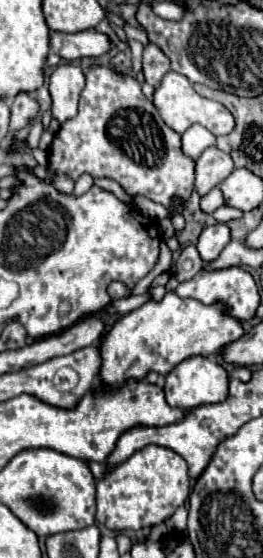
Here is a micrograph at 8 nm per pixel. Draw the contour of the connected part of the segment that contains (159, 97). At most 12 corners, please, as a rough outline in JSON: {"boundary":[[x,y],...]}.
{"boundary":[[168,71],[154,91],[160,117],[176,133],[194,123],[216,137],[234,129],[222,103],[198,95]]}

